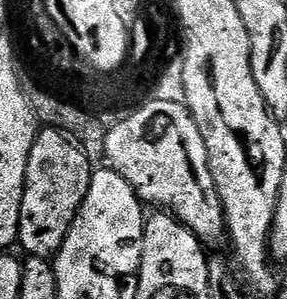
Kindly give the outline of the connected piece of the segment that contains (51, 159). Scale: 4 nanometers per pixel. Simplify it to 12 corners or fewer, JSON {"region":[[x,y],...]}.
{"region":[[60,130],[30,148],[18,246],[51,259],[93,163]]}

